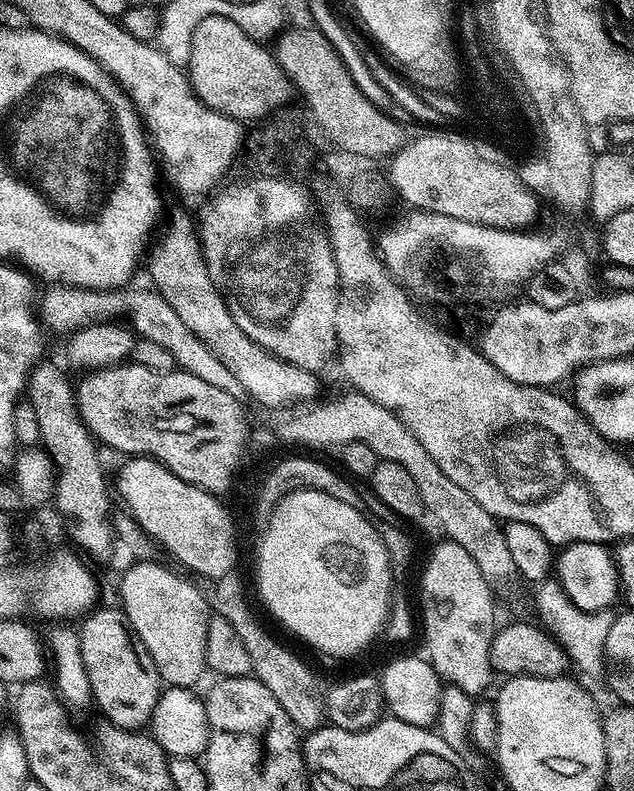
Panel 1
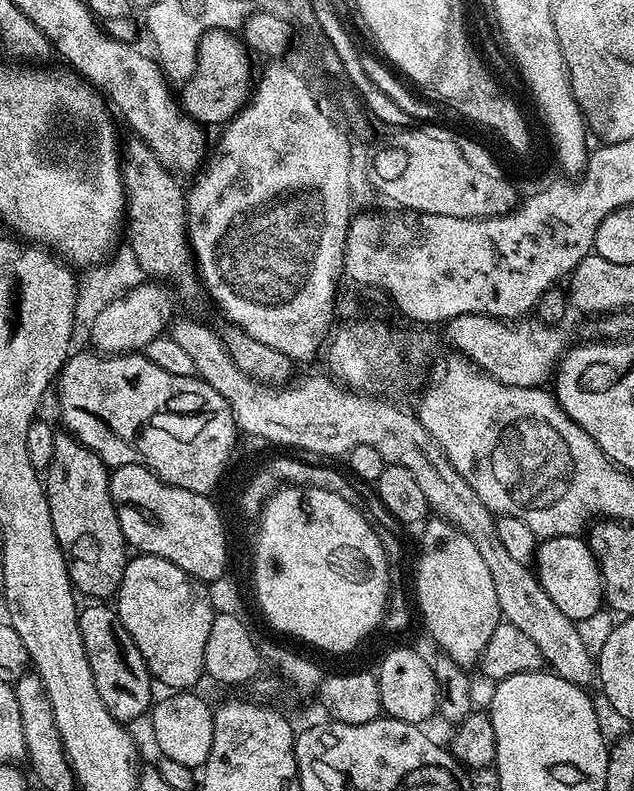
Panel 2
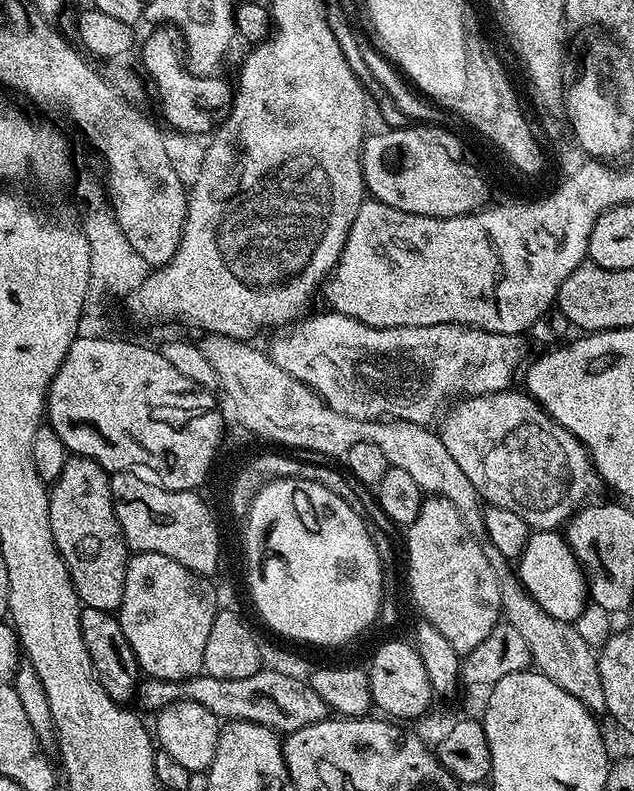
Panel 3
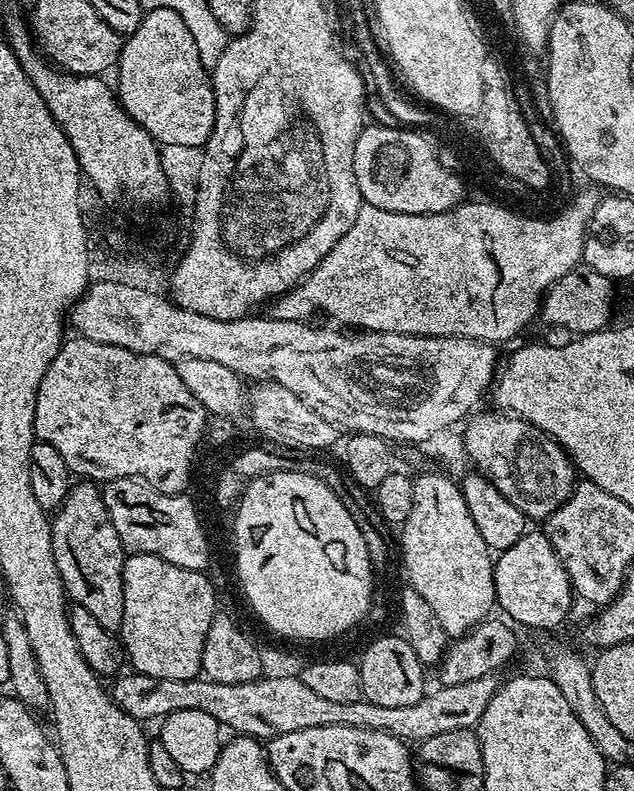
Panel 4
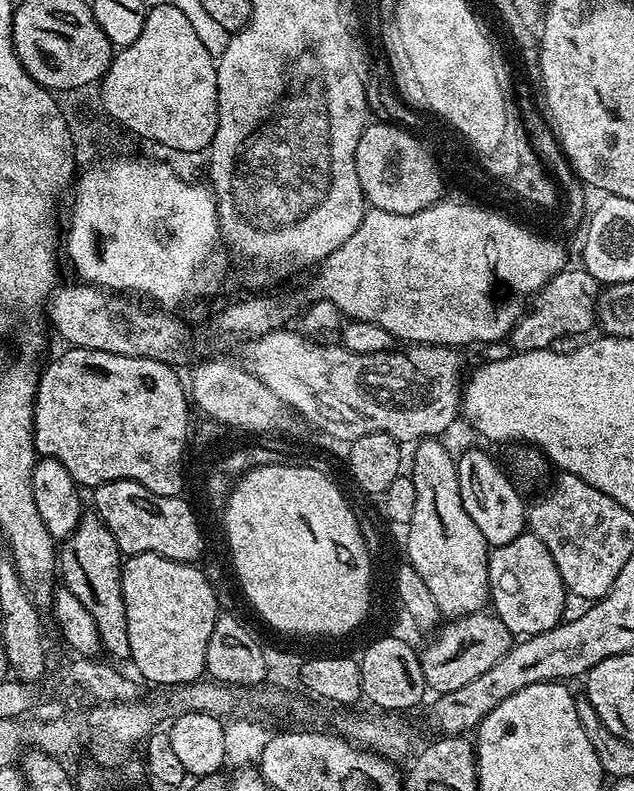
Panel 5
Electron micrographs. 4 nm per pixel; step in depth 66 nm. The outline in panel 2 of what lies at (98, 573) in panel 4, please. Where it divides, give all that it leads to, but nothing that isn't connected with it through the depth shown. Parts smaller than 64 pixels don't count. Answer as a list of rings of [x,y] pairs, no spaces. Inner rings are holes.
[[[58,434],[54,438],[52,461],[46,470],[46,491],[50,522],[68,562],[68,577],[72,580],[73,589],[81,597],[92,596],[88,598],[100,602],[115,597],[130,552],[110,494],[108,465],[94,454],[94,450],[78,443],[74,437]]]

